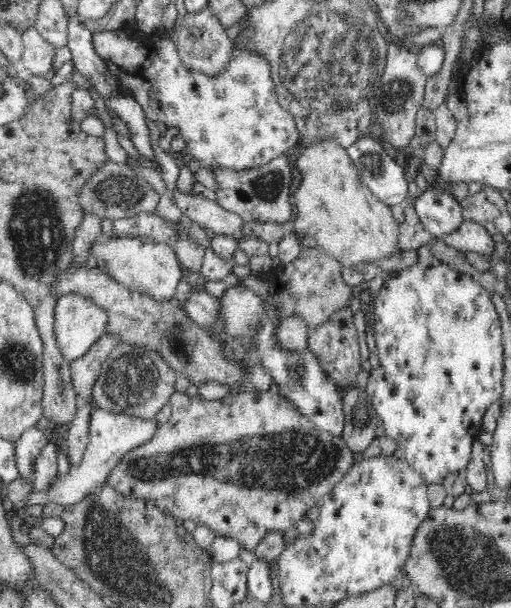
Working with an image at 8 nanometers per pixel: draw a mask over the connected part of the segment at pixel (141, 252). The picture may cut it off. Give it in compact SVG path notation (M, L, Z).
M101 236L90 252L93 265L107 272L118 284L144 292L157 301L174 299L177 286L183 278L182 266L173 246L154 242L150 237Z

